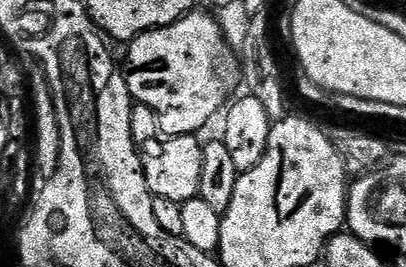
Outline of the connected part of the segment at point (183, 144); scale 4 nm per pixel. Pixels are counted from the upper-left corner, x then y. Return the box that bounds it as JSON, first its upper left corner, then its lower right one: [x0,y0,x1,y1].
[131,104,203,206]

